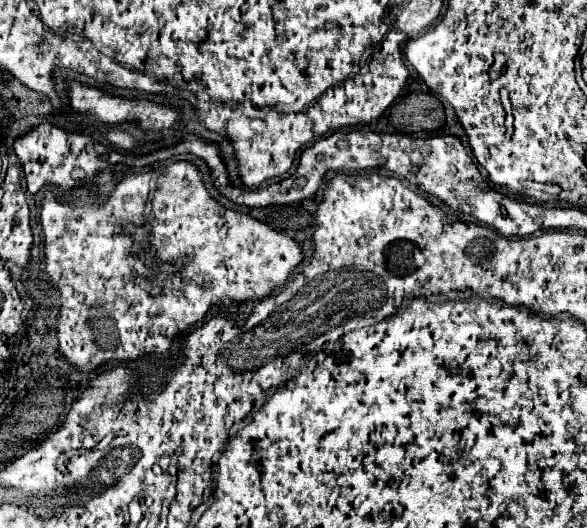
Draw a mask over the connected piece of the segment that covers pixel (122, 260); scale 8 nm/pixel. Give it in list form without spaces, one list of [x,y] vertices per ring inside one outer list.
[[[174,162],[168,166],[160,166],[156,170],[152,170],[154,178],[150,178],[150,172],[144,174],[130,174],[126,176],[122,182],[116,184],[114,192],[110,194],[108,202],[102,208],[90,206],[90,208],[82,208],[76,202],[60,202],[52,192],[46,192],[46,198],[42,202],[42,230],[46,236],[46,272],[50,276],[50,283],[60,294],[61,306],[58,315],[58,340],[60,340],[60,354],[64,360],[68,360],[70,364],[76,364],[80,370],[96,370],[102,368],[104,362],[116,362],[116,360],[138,360],[142,356],[162,356],[168,358],[168,350],[170,344],[174,340],[174,336],[186,328],[190,328],[192,324],[196,324],[198,320],[202,320],[208,312],[208,308],[214,304],[214,300],[224,300],[224,298],[232,298],[232,300],[244,300],[244,298],[262,298],[266,294],[270,294],[274,288],[280,288],[286,284],[290,272],[302,264],[304,256],[302,256],[302,248],[288,236],[272,230],[270,226],[222,208],[216,200],[212,200],[204,188],[202,176],[198,172],[198,168],[190,162]]]

